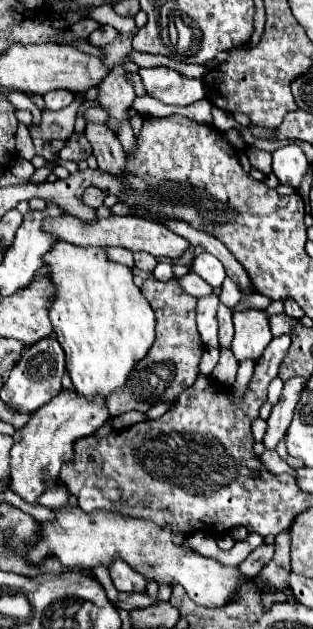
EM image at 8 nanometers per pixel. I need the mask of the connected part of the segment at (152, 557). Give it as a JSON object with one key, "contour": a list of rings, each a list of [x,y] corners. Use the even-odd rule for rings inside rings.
{"contour":[[[64,506],[60,510],[56,510],[56,522],[44,522],[44,532],[42,538],[38,540],[38,544],[28,552],[28,560],[32,564],[40,564],[48,554],[56,554],[60,558],[60,562],[64,566],[76,566],[76,568],[88,568],[92,570],[96,564],[104,564],[110,566],[110,560],[114,556],[120,556],[122,560],[126,560],[134,570],[138,570],[144,578],[148,580],[156,580],[158,584],[182,584],[188,592],[188,596],[200,604],[200,606],[222,606],[226,604],[232,594],[236,592],[238,584],[242,580],[246,580],[238,568],[230,568],[230,566],[222,566],[210,558],[204,558],[196,552],[184,552],[178,544],[172,542],[170,538],[170,530],[168,528],[156,528],[156,524],[146,524],[144,520],[130,520],[128,516],[114,516],[114,512],[82,512],[80,508],[72,508],[72,506]]]}

